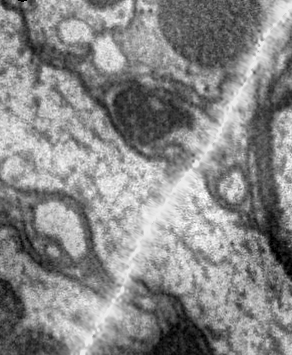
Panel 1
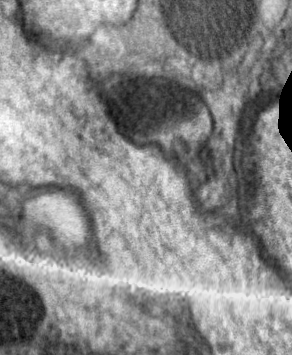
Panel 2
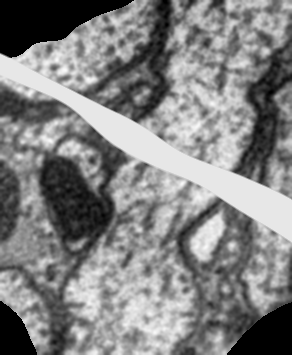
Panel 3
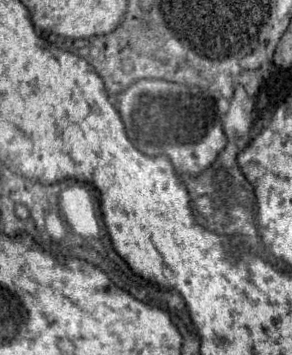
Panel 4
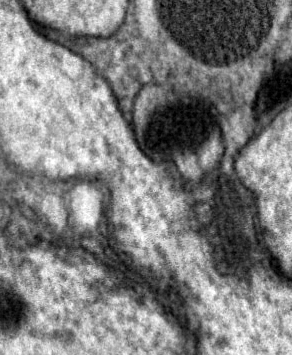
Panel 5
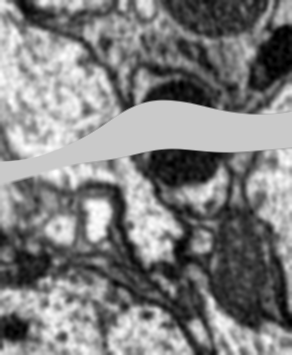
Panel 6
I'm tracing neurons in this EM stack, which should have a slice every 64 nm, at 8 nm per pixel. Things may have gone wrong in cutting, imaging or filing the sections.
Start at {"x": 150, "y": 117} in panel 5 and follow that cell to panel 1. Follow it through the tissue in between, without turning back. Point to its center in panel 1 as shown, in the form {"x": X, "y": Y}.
{"x": 157, "y": 124}

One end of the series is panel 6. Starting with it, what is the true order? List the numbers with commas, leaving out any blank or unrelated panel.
6, 5, 4, 3, 2, 1

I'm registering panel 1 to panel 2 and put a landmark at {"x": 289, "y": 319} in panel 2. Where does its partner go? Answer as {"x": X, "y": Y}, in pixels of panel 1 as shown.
{"x": 288, "y": 303}

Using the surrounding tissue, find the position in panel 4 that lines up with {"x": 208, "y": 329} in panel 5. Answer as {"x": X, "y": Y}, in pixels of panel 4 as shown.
{"x": 212, "y": 330}

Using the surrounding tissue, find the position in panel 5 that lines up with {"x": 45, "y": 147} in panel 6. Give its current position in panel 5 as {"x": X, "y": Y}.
{"x": 48, "y": 151}

